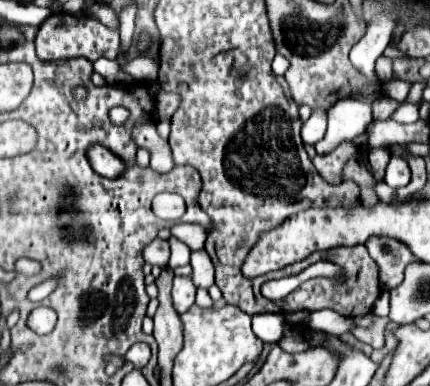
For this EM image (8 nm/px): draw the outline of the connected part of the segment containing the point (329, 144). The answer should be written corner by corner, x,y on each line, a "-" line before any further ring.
338,100
328,110
328,130
326,136
316,142
318,154
330,154
340,142
352,140
366,132
366,126
372,122
370,104
358,100

